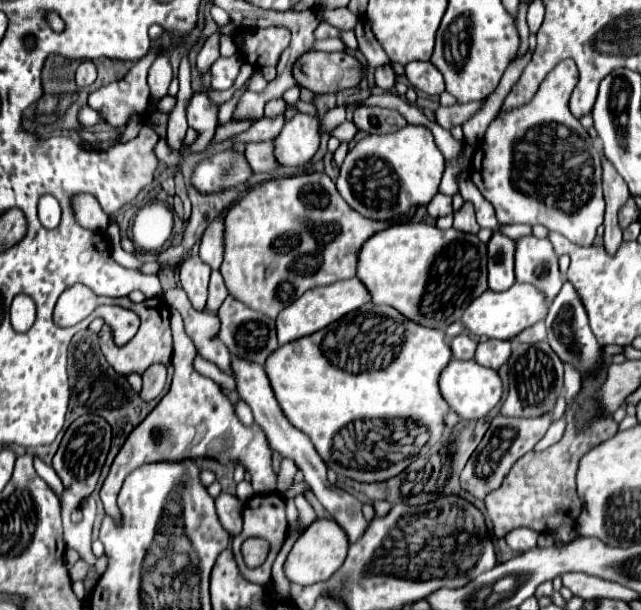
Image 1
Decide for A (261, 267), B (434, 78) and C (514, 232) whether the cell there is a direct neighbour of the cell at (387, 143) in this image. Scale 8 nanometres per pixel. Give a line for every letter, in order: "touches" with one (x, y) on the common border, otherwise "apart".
A: touches (366, 216)
B: apart
C: apart

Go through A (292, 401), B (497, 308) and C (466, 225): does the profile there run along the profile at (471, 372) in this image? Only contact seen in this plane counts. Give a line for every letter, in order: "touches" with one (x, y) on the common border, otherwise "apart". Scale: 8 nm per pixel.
A: touches (439, 388)
B: apart
C: apart

